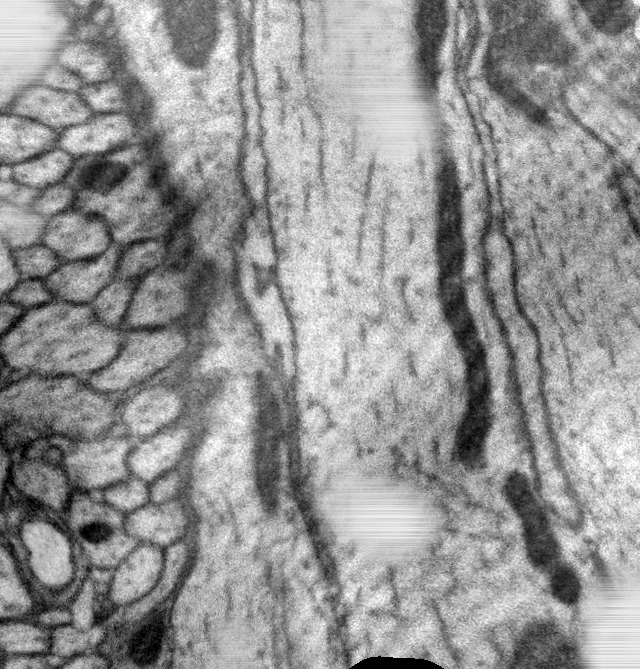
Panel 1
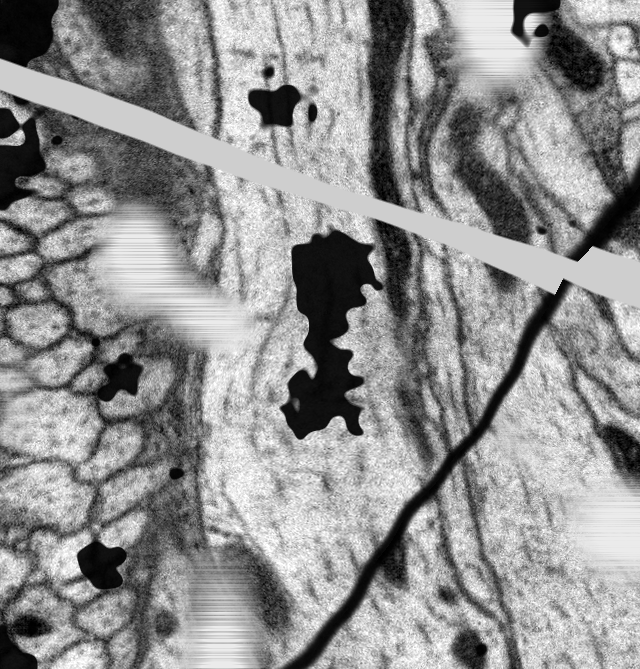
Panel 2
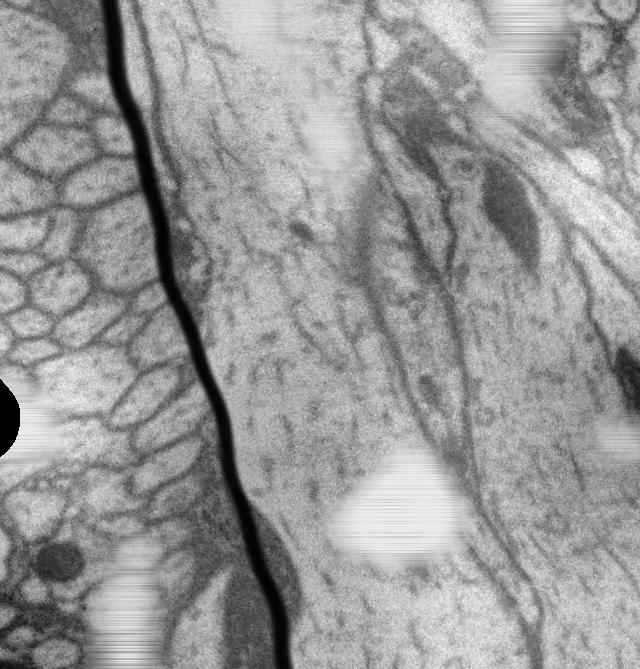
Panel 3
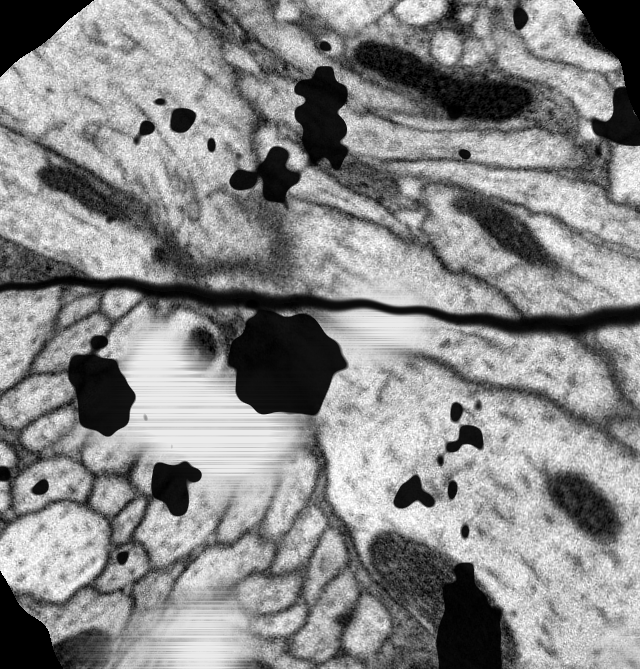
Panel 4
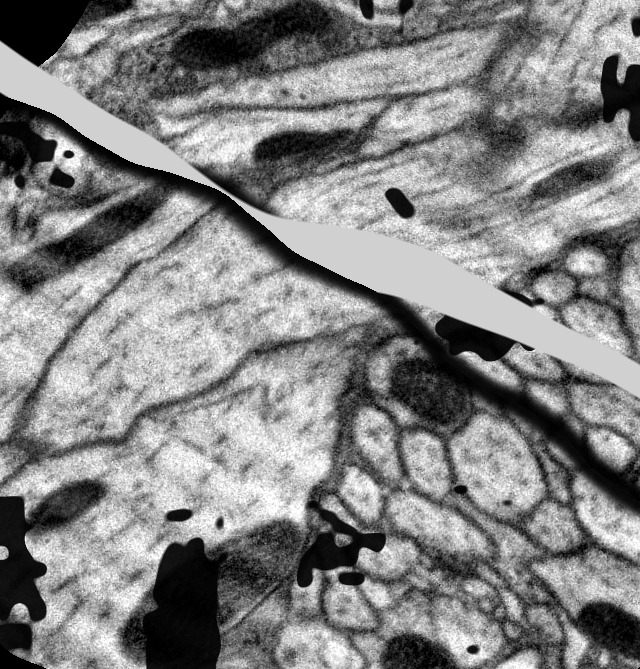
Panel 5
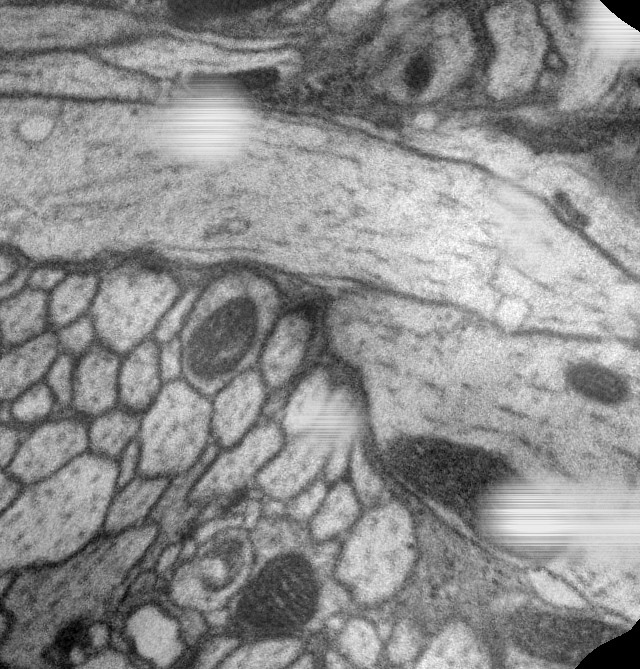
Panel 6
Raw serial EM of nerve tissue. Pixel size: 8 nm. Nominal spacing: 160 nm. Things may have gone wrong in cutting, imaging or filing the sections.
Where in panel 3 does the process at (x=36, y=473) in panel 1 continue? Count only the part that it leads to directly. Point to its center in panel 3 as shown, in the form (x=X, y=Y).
(x=36, y=514)

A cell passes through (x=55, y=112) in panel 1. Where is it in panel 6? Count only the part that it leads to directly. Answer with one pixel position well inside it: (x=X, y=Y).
(x=21, y=317)

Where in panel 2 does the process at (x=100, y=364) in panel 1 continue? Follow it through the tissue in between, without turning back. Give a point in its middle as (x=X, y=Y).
(x=51, y=423)

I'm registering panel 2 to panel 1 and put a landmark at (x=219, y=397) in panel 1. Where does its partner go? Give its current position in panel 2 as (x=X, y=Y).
(x=146, y=497)

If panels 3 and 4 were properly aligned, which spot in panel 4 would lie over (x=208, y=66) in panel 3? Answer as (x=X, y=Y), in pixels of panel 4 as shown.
(x=168, y=199)

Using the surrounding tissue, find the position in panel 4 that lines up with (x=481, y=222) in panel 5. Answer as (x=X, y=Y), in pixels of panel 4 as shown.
(x=198, y=263)

